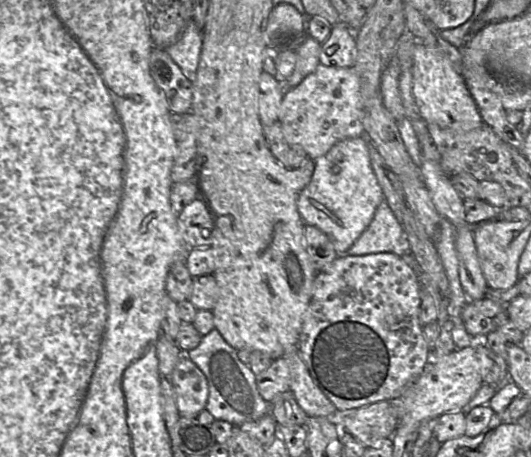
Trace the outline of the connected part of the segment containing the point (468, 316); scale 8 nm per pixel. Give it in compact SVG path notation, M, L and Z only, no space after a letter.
M488 298L467 300L461 318L467 333L474 339L483 339L499 325L509 321L506 305Z

